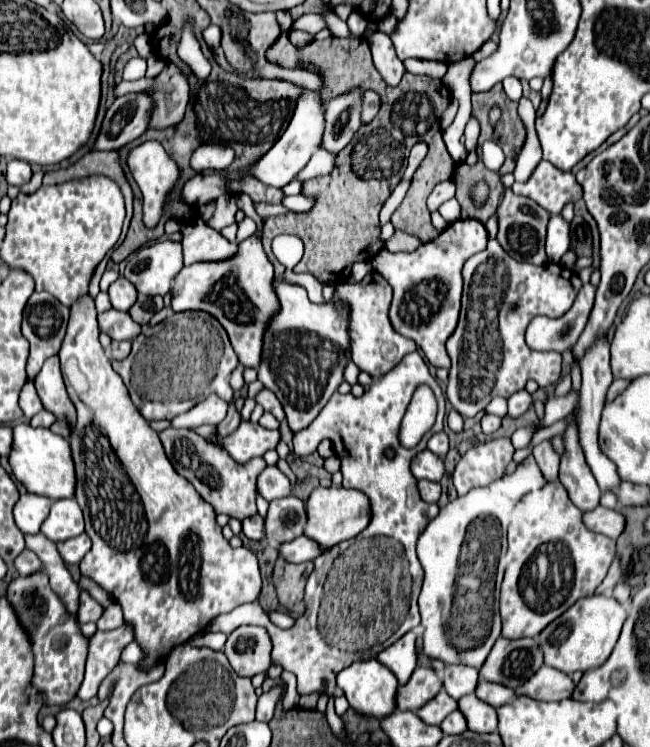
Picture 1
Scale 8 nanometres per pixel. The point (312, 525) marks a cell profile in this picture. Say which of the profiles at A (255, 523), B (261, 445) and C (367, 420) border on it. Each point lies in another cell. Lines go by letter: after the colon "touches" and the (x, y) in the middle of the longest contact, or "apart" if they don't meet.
A: apart
B: apart
C: touches (368, 501)

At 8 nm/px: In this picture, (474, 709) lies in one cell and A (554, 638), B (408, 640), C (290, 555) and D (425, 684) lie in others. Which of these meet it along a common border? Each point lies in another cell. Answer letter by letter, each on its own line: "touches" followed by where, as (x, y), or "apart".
A: apart
B: apart
C: apart
D: apart

